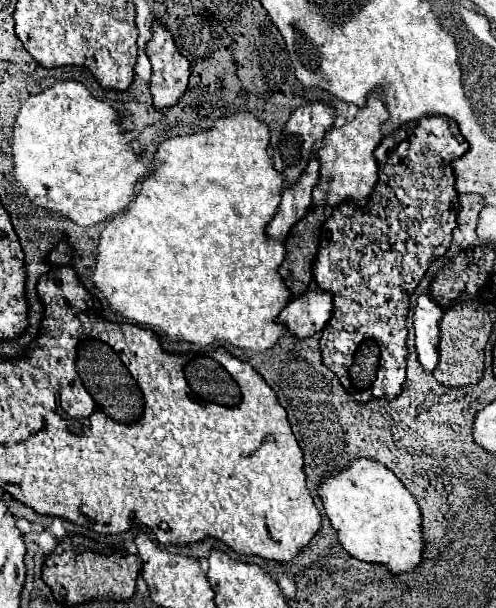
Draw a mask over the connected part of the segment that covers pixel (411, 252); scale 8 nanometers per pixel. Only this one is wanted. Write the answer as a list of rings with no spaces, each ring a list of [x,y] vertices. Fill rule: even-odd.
[[[424,116],[422,120],[414,120],[408,124],[402,124],[402,128],[396,128],[392,134],[388,134],[386,138],[382,138],[382,144],[376,148],[376,160],[378,160],[378,182],[368,198],[366,206],[354,206],[352,202],[342,202],[334,208],[332,216],[326,220],[326,226],[322,228],[322,236],[320,236],[320,250],[318,256],[314,260],[314,278],[320,286],[320,290],[332,292],[334,296],[334,308],[332,308],[332,318],[328,320],[328,324],[324,326],[322,338],[320,338],[320,348],[322,348],[322,362],[340,378],[340,382],[344,384],[344,388],[348,388],[350,392],[356,394],[358,402],[368,402],[372,396],[384,396],[388,400],[392,400],[400,388],[402,382],[406,378],[406,356],[408,356],[408,348],[406,348],[406,314],[408,314],[408,298],[414,292],[414,288],[418,286],[420,278],[424,276],[424,272],[428,270],[430,262],[436,260],[438,256],[442,256],[450,242],[452,242],[452,230],[456,228],[456,216],[458,216],[458,192],[454,188],[454,172],[452,172],[452,162],[458,160],[460,156],[464,156],[468,152],[468,144],[458,128],[458,124],[454,124],[454,120],[450,120],[448,116]]]

